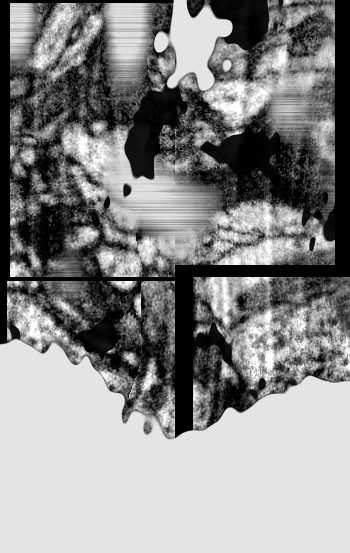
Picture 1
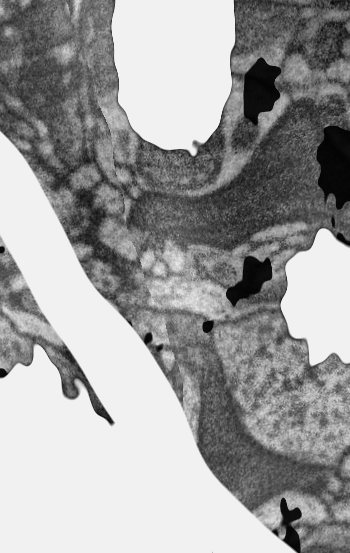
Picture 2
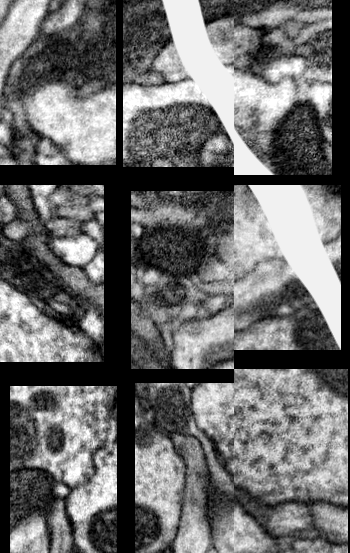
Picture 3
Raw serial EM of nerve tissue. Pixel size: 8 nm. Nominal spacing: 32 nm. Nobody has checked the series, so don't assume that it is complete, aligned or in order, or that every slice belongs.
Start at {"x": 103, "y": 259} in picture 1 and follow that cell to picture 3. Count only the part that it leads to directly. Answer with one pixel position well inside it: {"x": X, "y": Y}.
{"x": 75, "y": 251}

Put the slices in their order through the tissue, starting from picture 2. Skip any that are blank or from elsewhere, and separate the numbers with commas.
2, 1, 3

